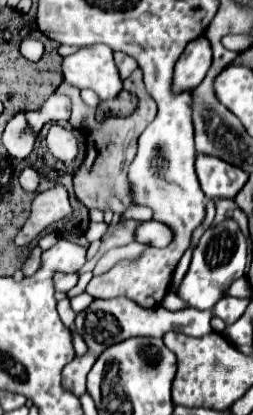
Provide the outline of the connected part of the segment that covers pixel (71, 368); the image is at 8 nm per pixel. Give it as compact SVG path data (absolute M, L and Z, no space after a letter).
M90 351L82 357L74 357L62 371L62 385L78 397L86 393L86 375L92 369L94 361L96 361L96 355Z

